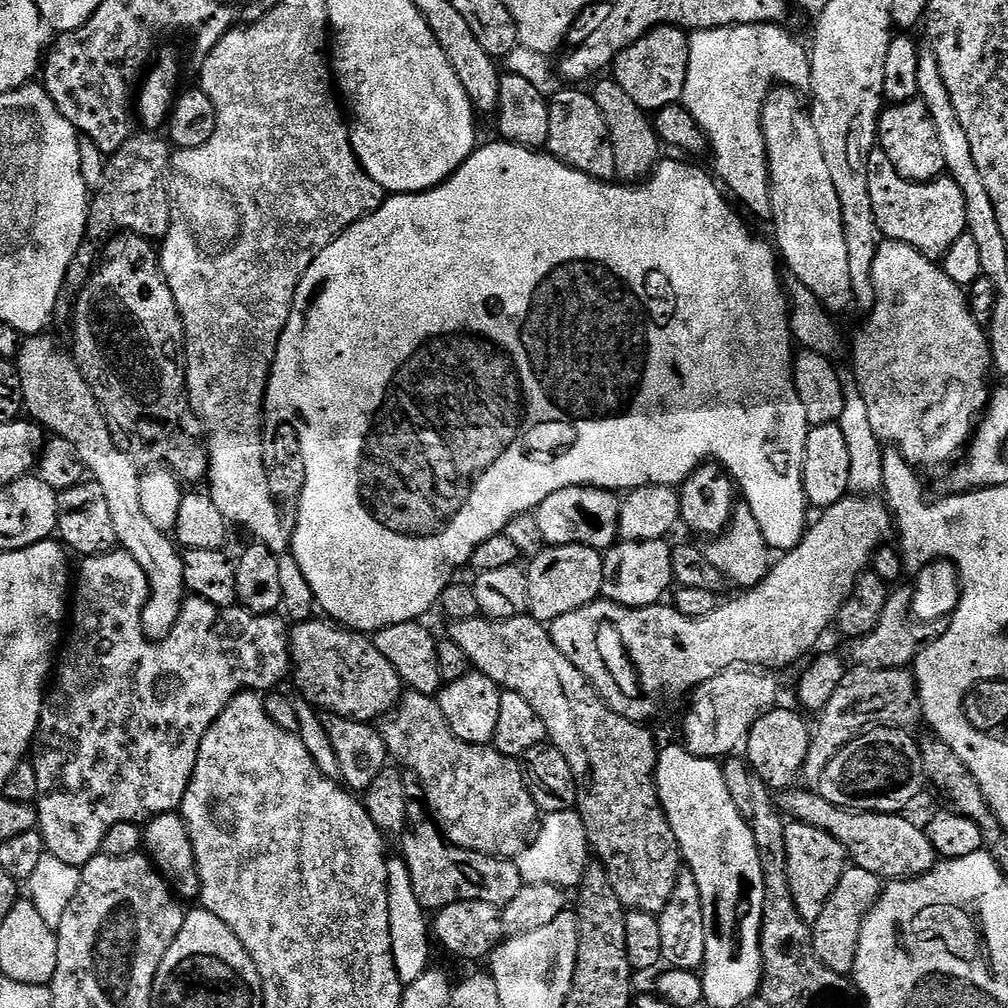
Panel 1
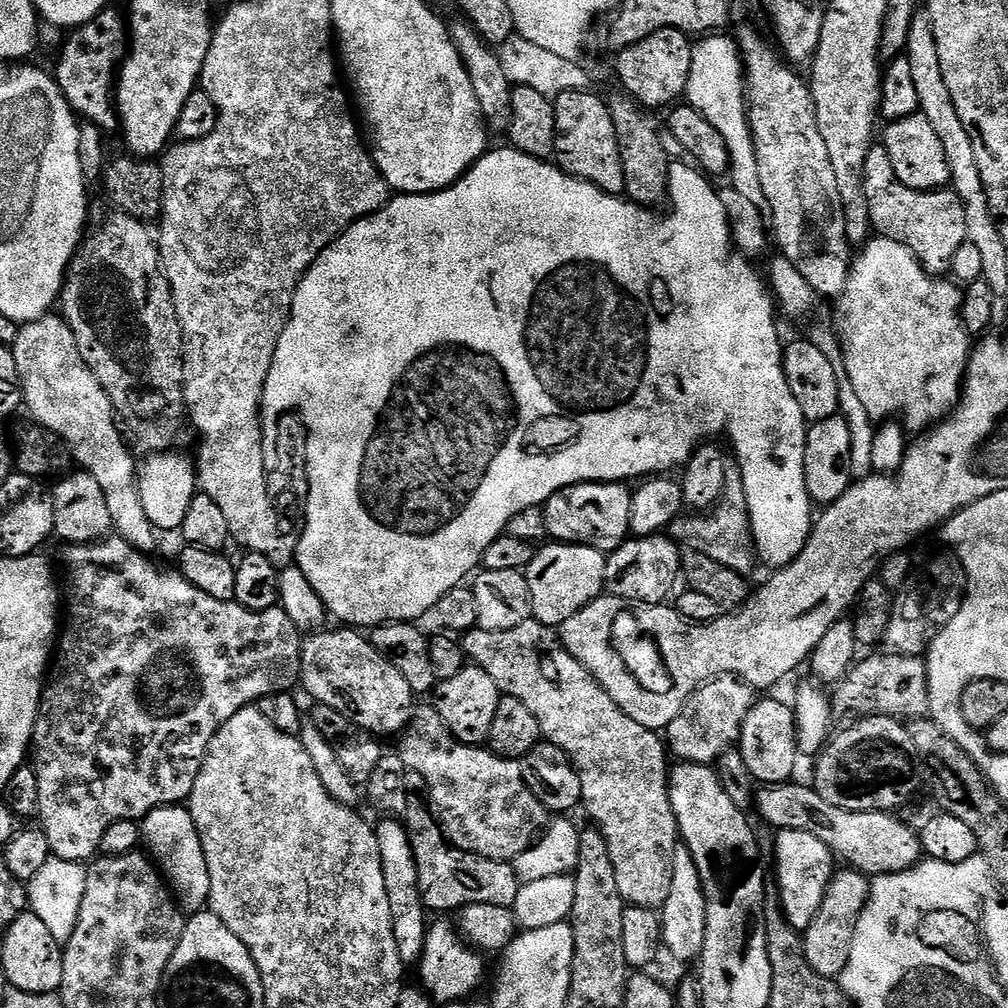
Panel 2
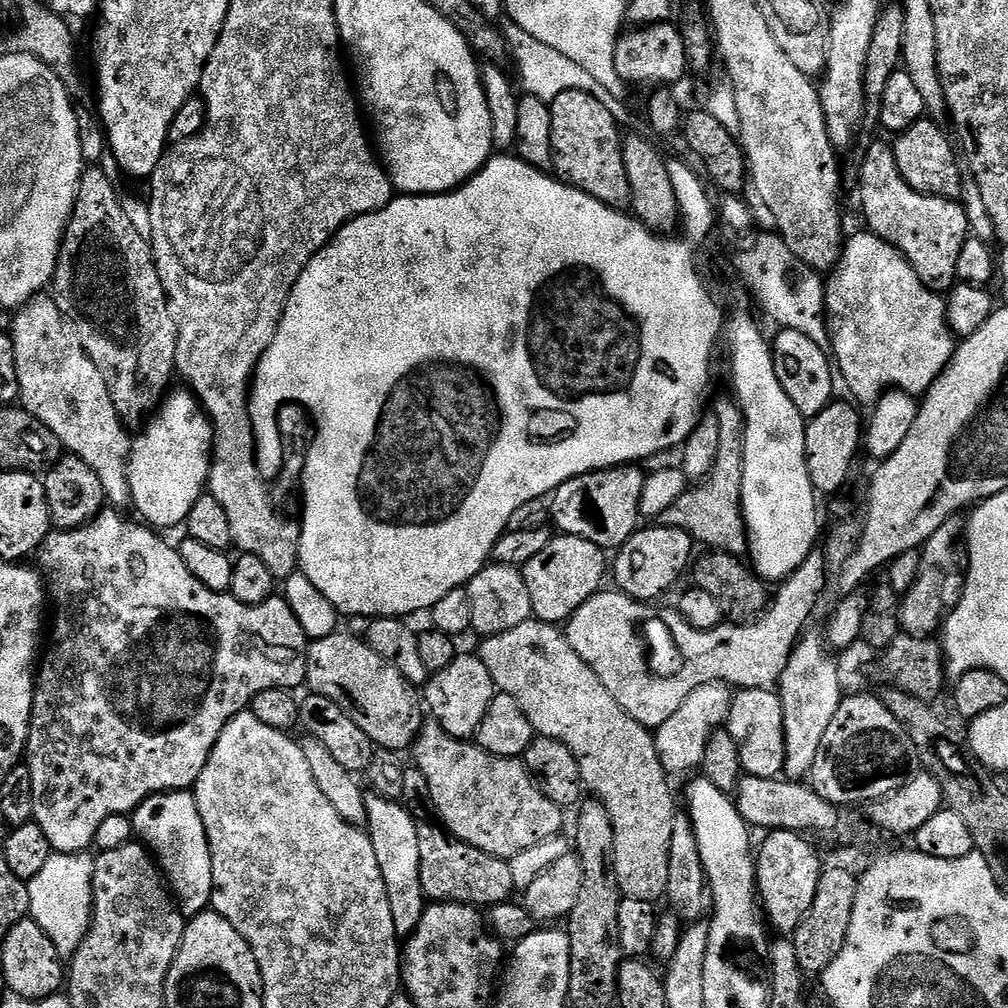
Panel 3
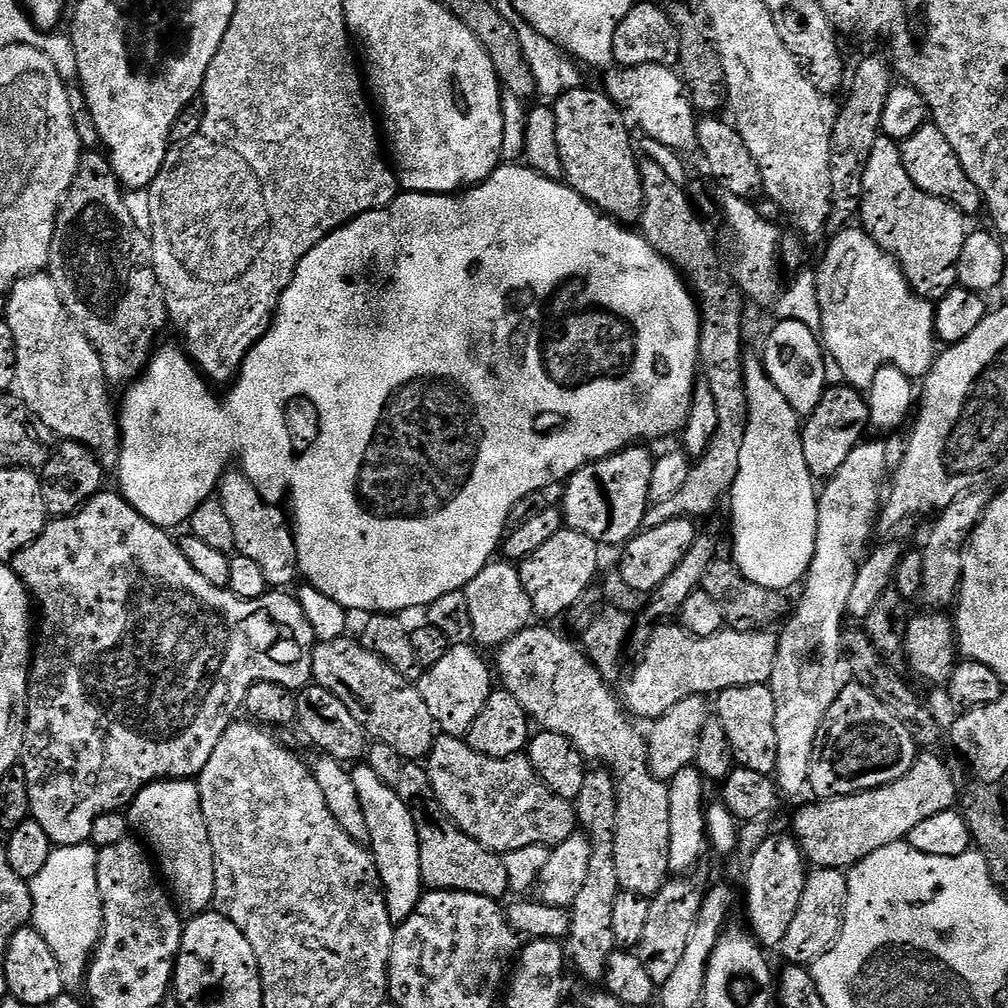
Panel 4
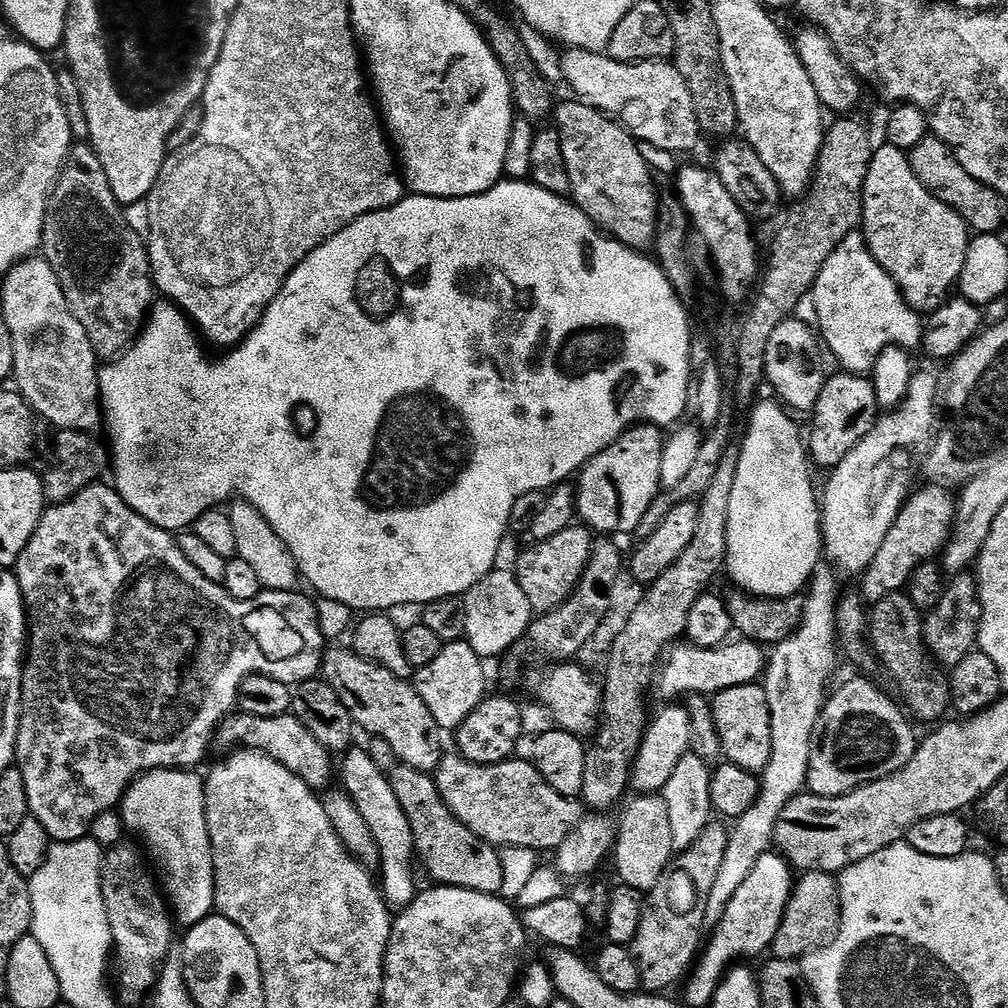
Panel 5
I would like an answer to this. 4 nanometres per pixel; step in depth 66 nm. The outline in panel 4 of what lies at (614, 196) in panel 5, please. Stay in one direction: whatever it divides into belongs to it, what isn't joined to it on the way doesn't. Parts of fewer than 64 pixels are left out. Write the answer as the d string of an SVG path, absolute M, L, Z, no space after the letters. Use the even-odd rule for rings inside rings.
M587 86L562 93L551 107L554 110L554 122L558 122L558 154L562 154L564 180L568 187L603 215L611 216L613 220L625 226L635 225L644 209L640 160L634 147L633 133L625 124L620 108L605 91L595 92Z

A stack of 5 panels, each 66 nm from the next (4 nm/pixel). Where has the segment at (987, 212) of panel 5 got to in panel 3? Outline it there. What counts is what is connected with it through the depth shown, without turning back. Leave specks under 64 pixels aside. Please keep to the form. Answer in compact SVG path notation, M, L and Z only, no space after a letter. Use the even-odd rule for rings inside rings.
M925 118L914 122L914 126L910 126L905 132L899 133L892 144L894 162L898 162L898 170L902 178L914 190L927 196L944 196L947 200L959 201L966 176L962 171L962 164L958 159L958 152L953 141L950 136L948 141L947 134L940 127L937 121Z

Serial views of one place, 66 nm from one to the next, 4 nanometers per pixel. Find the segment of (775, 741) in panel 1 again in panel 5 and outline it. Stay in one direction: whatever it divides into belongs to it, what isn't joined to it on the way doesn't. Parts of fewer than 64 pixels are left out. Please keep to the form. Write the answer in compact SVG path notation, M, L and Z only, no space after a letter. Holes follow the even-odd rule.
M759 683L734 686L730 690L722 690L711 697L714 710L714 726L718 726L718 738L722 742L723 759L729 764L742 766L742 770L763 772L770 762L770 706L766 702L766 690Z

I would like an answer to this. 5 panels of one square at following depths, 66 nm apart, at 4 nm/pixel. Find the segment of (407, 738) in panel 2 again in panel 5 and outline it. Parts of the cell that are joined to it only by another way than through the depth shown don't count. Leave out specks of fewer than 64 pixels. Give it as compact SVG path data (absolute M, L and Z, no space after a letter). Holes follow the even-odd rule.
M446 754L434 773L436 789L449 810L456 815L458 822L462 822L474 834L478 834L478 838L492 844L497 850L522 846L533 848L538 854L555 853L556 849L562 846L566 834L570 834L573 826L586 815L586 809L579 799L558 794L558 790L554 790L544 781L542 774L538 774L532 763L527 759L520 759L513 758L506 762L482 766L465 760L459 754Z

